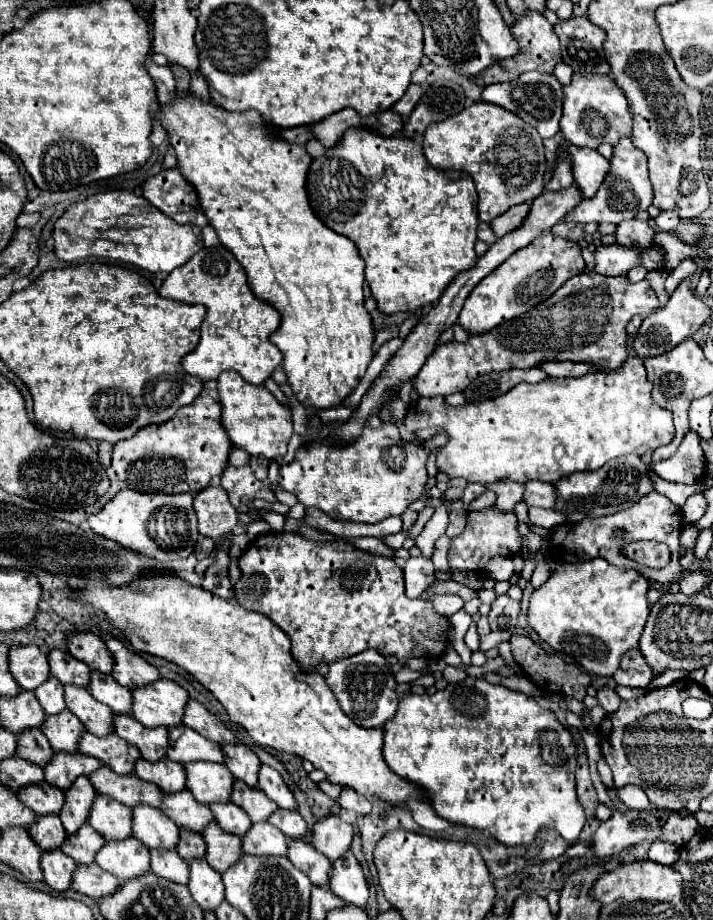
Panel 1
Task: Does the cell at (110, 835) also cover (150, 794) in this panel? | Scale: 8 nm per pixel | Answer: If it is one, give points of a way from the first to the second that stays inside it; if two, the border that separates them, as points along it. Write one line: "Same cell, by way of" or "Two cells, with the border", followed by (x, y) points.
Two cells, with the border (97, 794), (104, 795), (104, 798), (114, 799), (116, 802), (122, 803), (124, 806), (130, 807), (133, 810)

